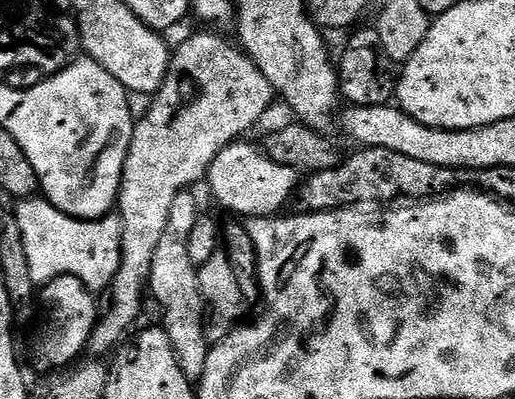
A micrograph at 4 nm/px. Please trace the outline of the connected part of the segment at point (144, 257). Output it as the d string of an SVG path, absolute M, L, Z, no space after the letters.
M199 33L197 35L193 35L189 38L187 38L179 47L178 49L175 49L172 52L172 58L171 63L169 67L167 68L166 73L166 79L163 82L162 86L159 87L159 90L155 92L155 94L152 96L153 101L151 107L149 107L149 111L147 111L147 115L143 117L143 119L136 122L136 125L134 127L134 133L133 137L130 139L130 145L129 145L129 153L126 155L126 161L125 161L125 169L123 170L123 180L121 181L121 185L119 186L119 201L117 204L117 214L119 217L119 220L121 221L121 225L123 226L123 232L121 233L121 261L119 262L119 268L117 269L117 277L113 282L111 283L111 286L109 288L109 296L111 295L111 308L108 309L107 312L105 310L98 316L98 323L96 324L95 328L92 330L91 337L90 337L90 344L89 344L89 351L92 352L95 355L95 357L105 357L103 355L108 355L111 352L114 352L116 350L117 345L122 344L124 342L125 336L132 330L130 329L131 326L134 325L135 322L139 319L139 314L143 311L143 295L145 299L145 292L148 290L149 287L149 280L151 278L151 270L153 269L153 253L157 253L157 241L161 241L161 233L165 233L165 225L169 225L169 209L173 209L173 200L174 198L178 197L179 194L182 193L182 191L194 188L194 183L200 183L202 184L204 180L206 180L207 177L207 169L211 167L213 161L216 159L217 153L221 151L221 149L227 147L229 144L233 142L238 142L245 134L267 111L267 109L270 107L272 101L275 101L275 94L272 89L272 87L269 85L267 80L264 77L264 74L261 73L259 69L257 69L256 65L250 58L248 58L245 51L243 51L242 48L239 48L234 42L229 43L225 38L215 35L213 33Z

